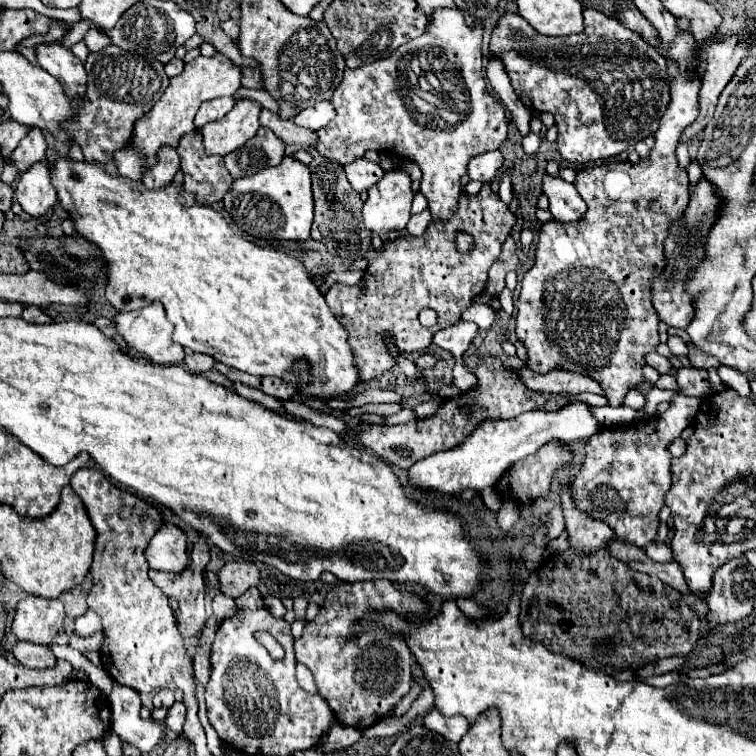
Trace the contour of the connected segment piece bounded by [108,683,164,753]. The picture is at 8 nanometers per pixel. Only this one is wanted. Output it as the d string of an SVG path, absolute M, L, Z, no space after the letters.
M114 683L108 701L112 711L110 729L122 743L130 743L144 753L164 741L164 729L156 721L140 717L140 695L134 689Z

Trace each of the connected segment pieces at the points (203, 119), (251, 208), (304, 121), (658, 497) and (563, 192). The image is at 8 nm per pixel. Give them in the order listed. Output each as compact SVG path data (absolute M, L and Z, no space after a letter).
M220 97L220 99L212 99L212 101L204 101L204 105L198 109L196 117L194 117L194 125L196 129L204 127L210 121L218 121L222 119L232 107L234 107L234 99L232 97Z
M286 155L276 167L268 167L250 177L236 179L222 201L234 223L252 237L294 241L304 241L310 237L314 209L310 171L294 157Z
M320 101L314 107L308 107L302 113L298 113L294 117L294 123L300 127L308 127L312 131L318 131L320 127L328 125L334 119L334 115L336 115L336 109L334 109L332 101Z
M676 395L674 401L670 401L670 407L654 423L602 429L592 435L586 443L586 461L572 481L572 501L580 511L608 523L614 537L620 541L634 543L640 549L646 549L650 543L650 559L658 563L674 560L672 549L666 543L656 545L652 541L658 529L658 513L664 505L664 493L672 483L672 455L668 453L668 445L692 423L698 401L698 397Z
M544 175L542 181L542 193L550 201L550 211L556 221L574 221L584 215L584 201L576 193L576 187L560 177Z

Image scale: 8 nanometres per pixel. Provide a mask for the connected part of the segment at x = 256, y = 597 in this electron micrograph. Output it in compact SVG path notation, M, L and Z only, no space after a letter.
M252 587L252 589L248 589L244 595L240 595L236 599L236 605L242 611L258 611L258 609L264 607L264 599L262 599L260 591L256 587Z

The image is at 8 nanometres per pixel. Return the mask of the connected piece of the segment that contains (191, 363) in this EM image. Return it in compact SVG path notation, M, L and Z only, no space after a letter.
M186 351L186 359L184 359L184 365L188 371L194 371L194 373L206 373L214 367L214 359L212 357L204 357L202 353L194 353L194 351Z

